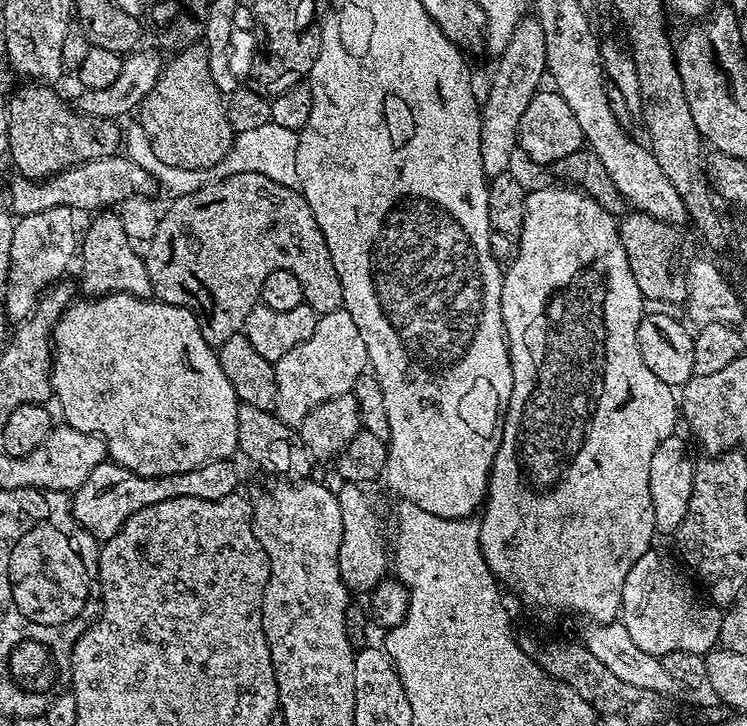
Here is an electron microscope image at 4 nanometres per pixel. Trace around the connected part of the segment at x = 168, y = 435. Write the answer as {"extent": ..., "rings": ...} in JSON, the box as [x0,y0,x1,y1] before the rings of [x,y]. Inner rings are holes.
{"extent":[52,292,240,476],"rings":[[[111,292],[108,296],[95,298],[76,298],[60,315],[56,329],[52,332],[54,351],[52,354],[52,391],[55,403],[60,403],[64,411],[63,423],[67,427],[95,434],[108,445],[108,456],[111,463],[120,464],[139,476],[165,476],[166,474],[182,474],[186,470],[194,470],[206,462],[226,460],[237,451],[238,442],[238,410],[240,401],[236,399],[234,386],[230,386],[230,378],[222,374],[220,357],[217,349],[202,338],[202,330],[196,321],[196,315],[182,306],[164,304],[162,301],[149,298],[143,300],[125,292]]]}

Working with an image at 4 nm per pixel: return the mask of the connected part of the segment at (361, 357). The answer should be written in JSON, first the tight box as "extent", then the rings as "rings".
{"extent":[274,312,369,426],"rings":[[[326,312],[317,319],[314,334],[282,354],[274,367],[278,386],[274,415],[284,424],[298,426],[314,406],[335,396],[349,395],[355,389],[356,379],[369,367],[366,342],[362,342],[362,334],[358,334],[358,326],[354,326],[348,312]]]}

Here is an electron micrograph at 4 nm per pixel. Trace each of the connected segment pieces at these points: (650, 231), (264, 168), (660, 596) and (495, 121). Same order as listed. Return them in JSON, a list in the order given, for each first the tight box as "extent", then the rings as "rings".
[{"extent":[619,210,690,306],"rings":[[[635,210],[629,211],[627,215],[623,217],[619,221],[620,226],[620,241],[622,242],[622,246],[626,250],[626,258],[630,262],[630,270],[634,274],[634,282],[638,282],[638,290],[640,293],[644,295],[645,301],[652,302],[652,300],[661,300],[661,305],[664,306],[672,306],[668,304],[680,304],[683,305],[685,301],[688,299],[688,265],[690,263],[690,255],[688,256],[688,244],[684,241],[684,236],[679,227],[675,224],[667,224],[666,222],[662,222],[658,218],[654,218],[650,214],[646,214],[645,212],[638,212]]]},{"extent":[122,120,299,199],"rings":[[[132,120],[127,128],[124,128],[122,144],[124,154],[136,162],[138,166],[146,170],[153,178],[153,181],[160,185],[170,194],[169,197],[176,199],[193,193],[202,185],[211,183],[212,180],[222,180],[227,176],[238,173],[258,173],[263,174],[271,181],[278,182],[279,185],[295,187],[297,185],[297,142],[299,133],[287,130],[284,126],[268,121],[257,129],[246,130],[237,133],[233,137],[230,150],[224,155],[222,162],[211,169],[199,168],[198,170],[186,170],[184,167],[168,166],[153,152],[150,146],[149,136],[146,134],[139,121]]]},{"extent":[619,551,721,657],"rings":[[[656,551],[642,554],[642,558],[630,566],[630,574],[626,574],[626,582],[622,586],[619,619],[624,622],[635,645],[656,657],[674,650],[690,650],[701,654],[713,651],[720,643],[721,609],[705,599],[697,585],[680,573],[681,565],[675,559],[672,561],[670,557]]]},{"extent":[480,15,546,178],"rings":[[[525,15],[514,34],[508,37],[508,44],[499,53],[492,81],[488,84],[488,97],[483,97],[480,113],[480,145],[482,146],[482,166],[485,177],[491,178],[509,171],[512,164],[512,151],[518,148],[522,114],[526,106],[541,91],[540,79],[546,76],[546,38],[542,26],[535,15]]]}]

